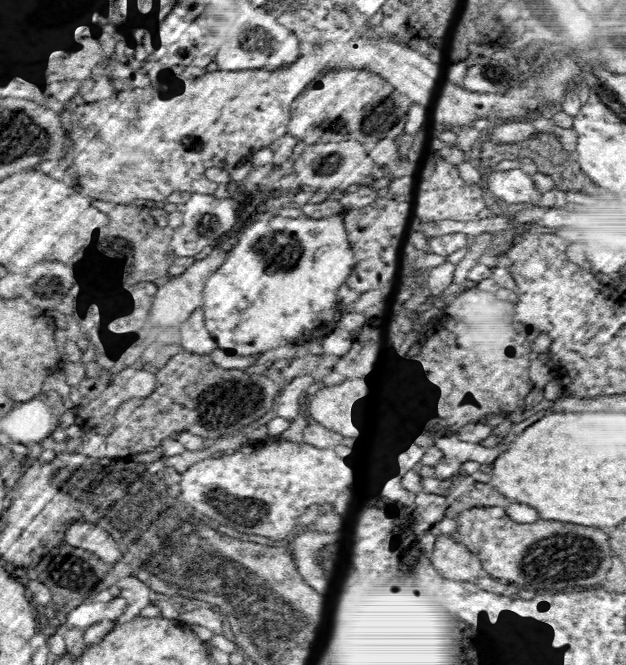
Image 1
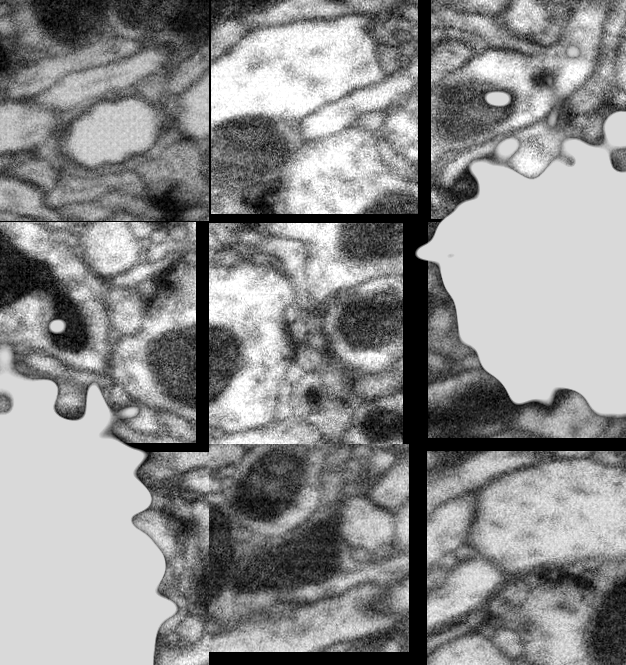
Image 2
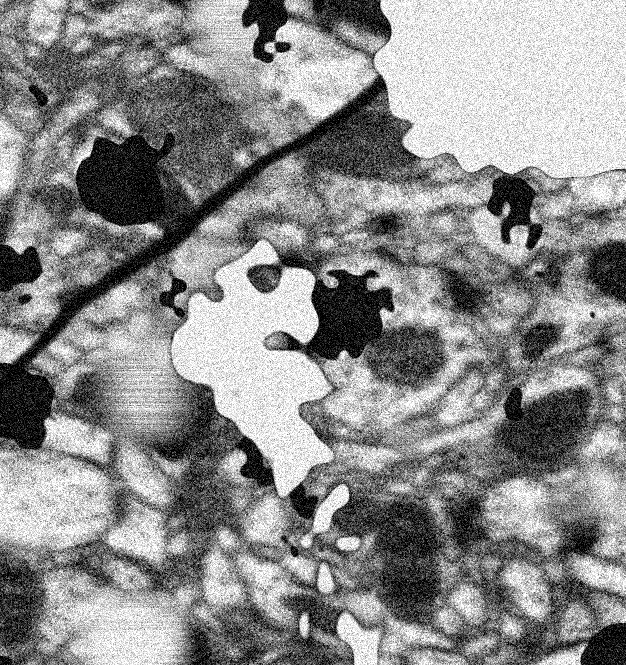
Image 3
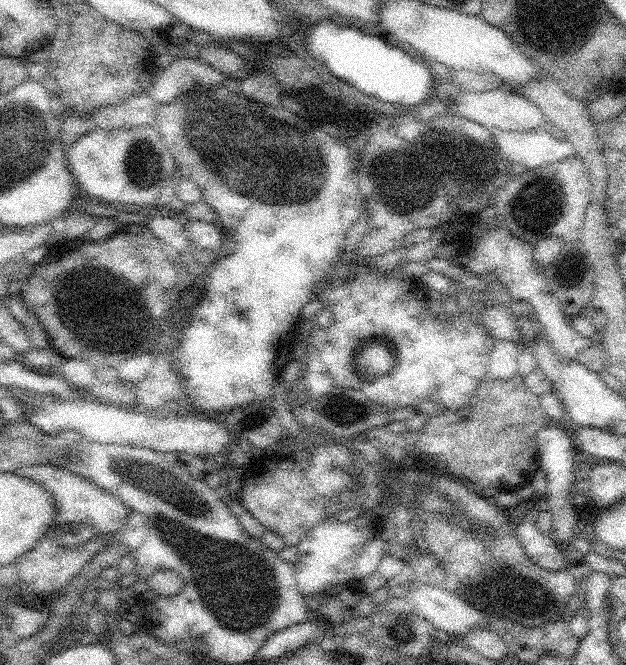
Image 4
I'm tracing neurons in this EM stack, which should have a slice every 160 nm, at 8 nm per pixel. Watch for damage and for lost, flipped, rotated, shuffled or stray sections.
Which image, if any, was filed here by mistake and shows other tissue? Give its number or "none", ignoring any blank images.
1

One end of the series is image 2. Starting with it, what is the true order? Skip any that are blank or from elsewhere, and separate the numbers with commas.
2, 3, 4

